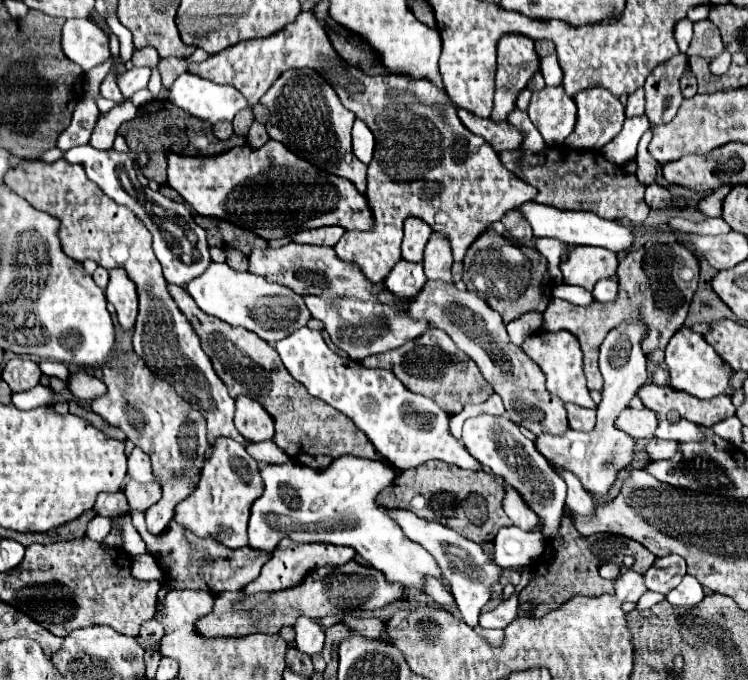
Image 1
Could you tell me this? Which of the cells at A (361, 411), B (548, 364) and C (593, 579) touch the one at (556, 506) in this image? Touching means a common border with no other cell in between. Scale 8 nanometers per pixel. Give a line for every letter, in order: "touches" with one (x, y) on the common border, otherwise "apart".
A: touches (471, 454)
B: apart
C: touches (557, 529)

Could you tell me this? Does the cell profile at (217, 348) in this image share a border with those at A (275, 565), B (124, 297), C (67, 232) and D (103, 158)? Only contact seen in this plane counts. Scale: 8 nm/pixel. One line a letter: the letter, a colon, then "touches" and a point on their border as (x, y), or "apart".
A: apart
B: apart
C: touches (200, 342)
D: touches (176, 285)

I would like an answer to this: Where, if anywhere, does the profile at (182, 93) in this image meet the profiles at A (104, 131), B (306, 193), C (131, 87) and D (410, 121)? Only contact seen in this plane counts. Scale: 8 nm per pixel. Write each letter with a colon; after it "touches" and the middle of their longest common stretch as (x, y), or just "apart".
A: apart
B: apart
C: apart
D: touches (223, 84)

